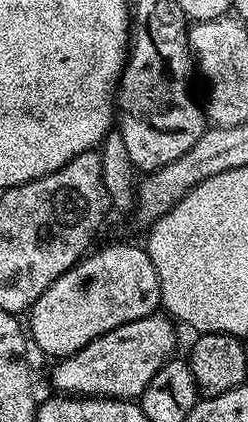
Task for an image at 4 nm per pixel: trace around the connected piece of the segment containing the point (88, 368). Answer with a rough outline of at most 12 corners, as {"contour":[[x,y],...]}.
{"contour":[[154,313],[52,364],[54,392],[136,400],[174,358]]}

